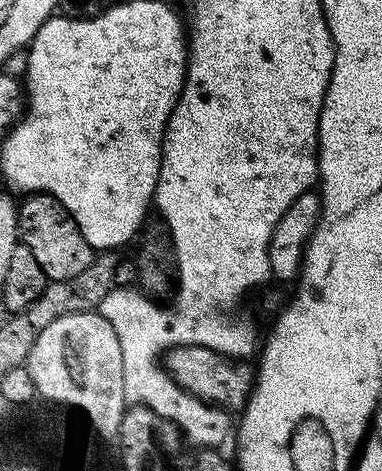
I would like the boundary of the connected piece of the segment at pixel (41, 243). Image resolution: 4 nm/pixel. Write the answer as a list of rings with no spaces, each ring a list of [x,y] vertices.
[[[36,193],[28,195],[19,206],[19,226],[23,231],[23,245],[31,248],[39,268],[43,268],[49,282],[71,280],[81,272],[91,267],[95,251],[91,244],[87,244],[87,236],[79,232],[79,224],[67,212],[59,200],[49,194]]]

